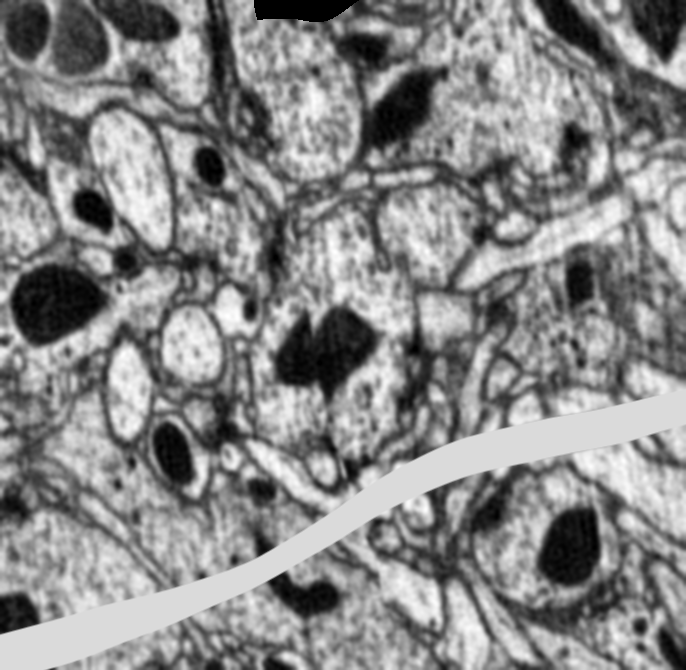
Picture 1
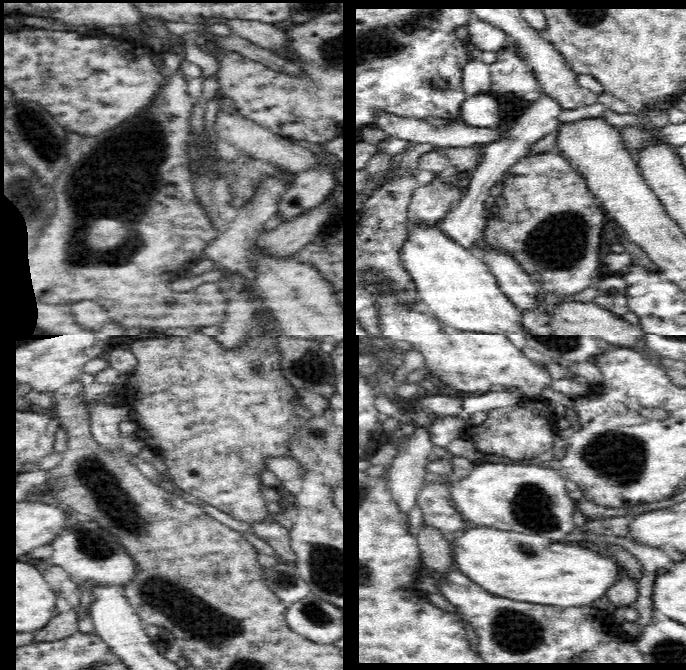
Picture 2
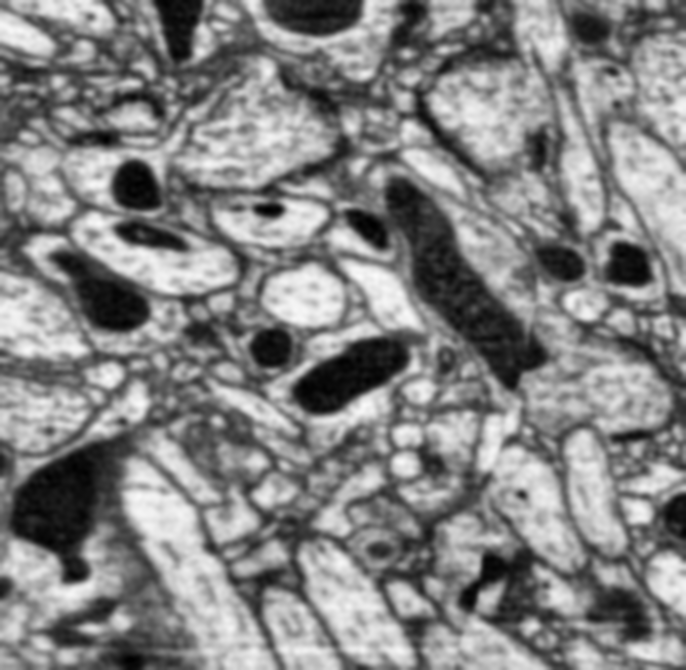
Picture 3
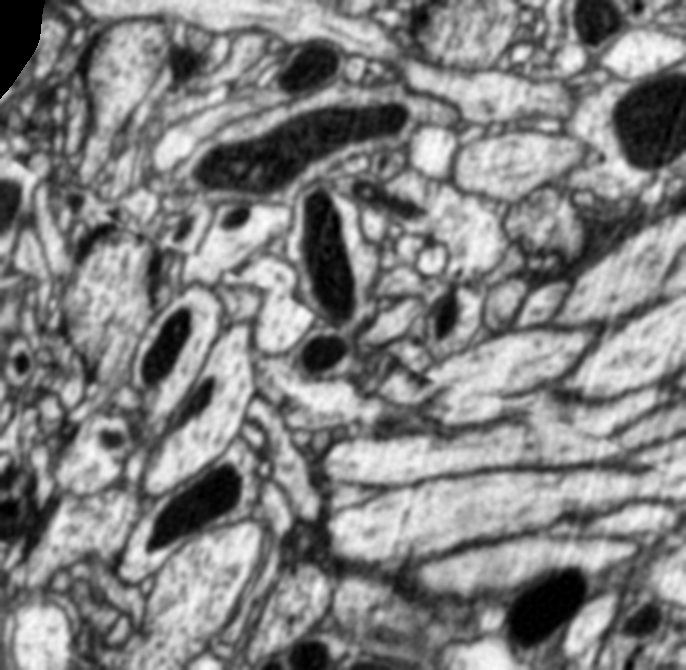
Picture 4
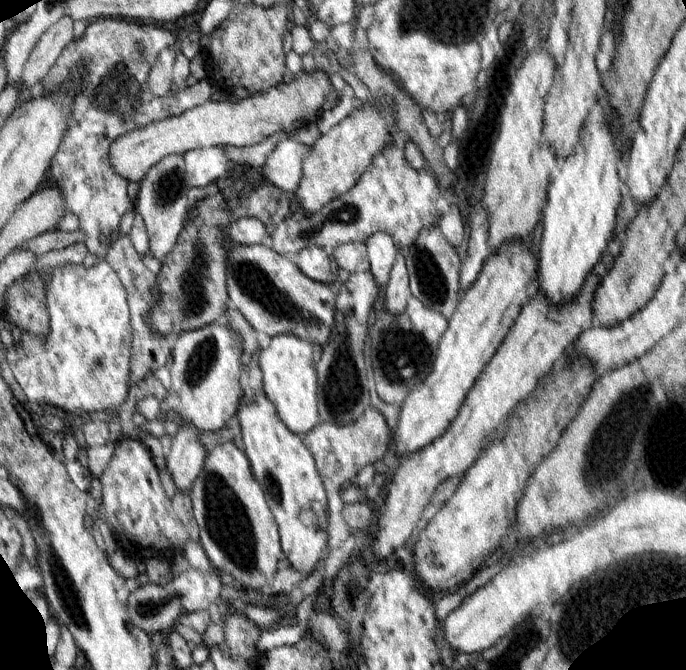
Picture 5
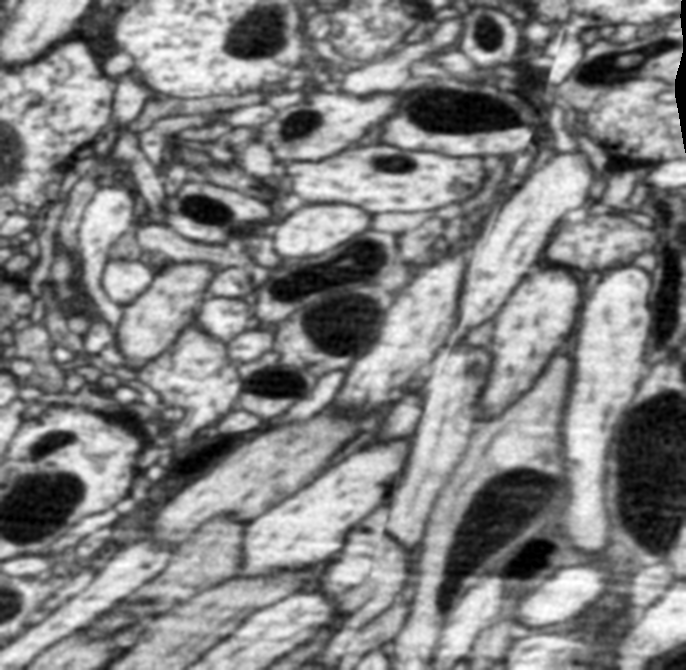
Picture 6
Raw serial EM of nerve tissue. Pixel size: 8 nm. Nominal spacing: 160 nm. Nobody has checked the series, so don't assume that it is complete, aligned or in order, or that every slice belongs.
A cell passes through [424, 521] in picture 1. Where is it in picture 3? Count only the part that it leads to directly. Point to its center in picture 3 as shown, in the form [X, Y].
[404, 465]

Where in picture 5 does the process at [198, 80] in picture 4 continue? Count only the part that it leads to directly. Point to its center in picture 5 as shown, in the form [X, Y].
[117, 98]

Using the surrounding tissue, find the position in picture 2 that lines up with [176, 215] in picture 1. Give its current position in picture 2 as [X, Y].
[558, 594]

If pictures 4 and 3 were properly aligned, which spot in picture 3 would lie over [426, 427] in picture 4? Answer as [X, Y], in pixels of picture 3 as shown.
[245, 480]

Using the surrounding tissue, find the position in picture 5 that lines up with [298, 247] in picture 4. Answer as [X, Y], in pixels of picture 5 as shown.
[273, 330]

